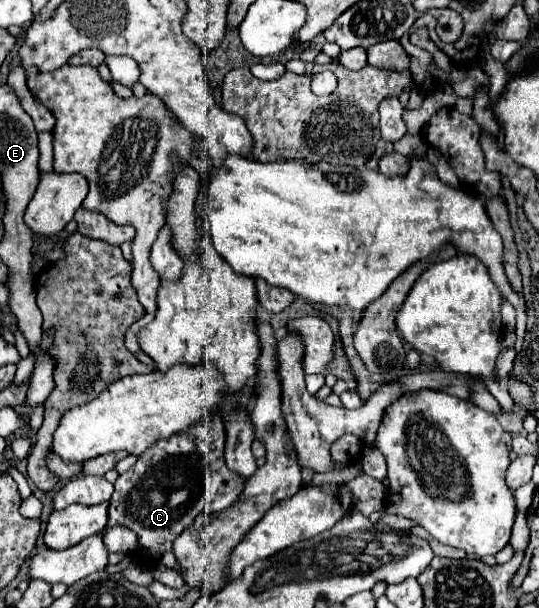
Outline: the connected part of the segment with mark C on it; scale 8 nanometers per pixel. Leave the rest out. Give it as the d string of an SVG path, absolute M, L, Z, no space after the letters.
M210 417L186 433L162 439L146 449L134 467L116 479L108 505L108 525L100 533L106 533L116 525L128 527L138 535L142 551L140 563L164 565L180 573L172 541L188 529L200 513L218 511L218 501L224 501L220 497L226 497L230 505L230 501L234 503L244 489L244 479L224 465L224 439L222 419Z

